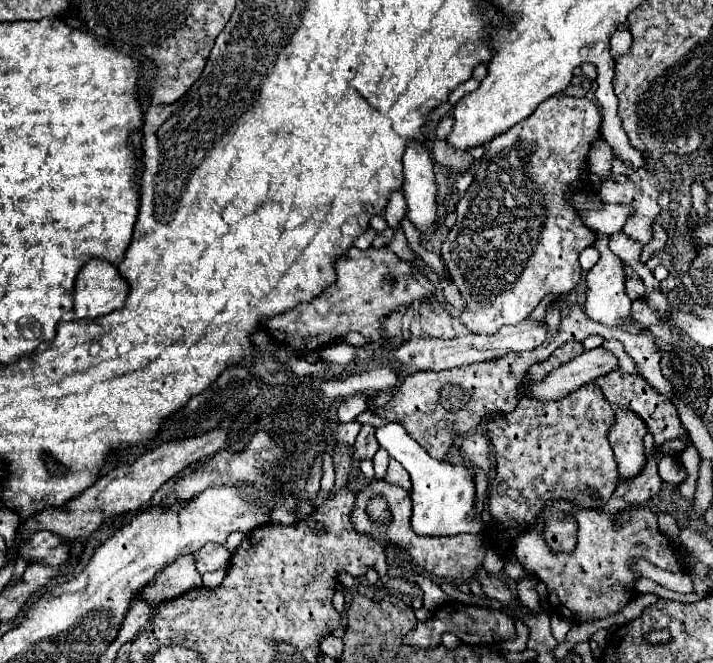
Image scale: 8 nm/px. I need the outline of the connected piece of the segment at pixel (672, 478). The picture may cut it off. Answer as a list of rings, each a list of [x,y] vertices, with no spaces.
[[[664,456],[660,460],[660,476],[666,482],[680,484],[686,478],[686,470],[684,470],[684,466],[678,466],[678,462],[674,462],[674,456]]]

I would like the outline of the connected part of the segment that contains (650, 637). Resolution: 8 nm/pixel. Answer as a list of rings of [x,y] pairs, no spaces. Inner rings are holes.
[[[662,628],[662,630],[654,630],[654,632],[650,632],[650,634],[646,634],[646,642],[654,642],[654,644],[668,644],[668,642],[672,642],[672,636],[670,636],[670,632],[666,632],[666,628]]]

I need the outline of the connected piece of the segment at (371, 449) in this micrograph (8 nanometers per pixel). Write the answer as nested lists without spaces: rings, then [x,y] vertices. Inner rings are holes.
[[[362,424],[360,434],[356,438],[356,444],[354,444],[354,456],[352,456],[352,468],[350,468],[352,476],[360,474],[360,462],[362,460],[372,460],[379,450],[380,445],[375,438],[375,432],[374,426]]]

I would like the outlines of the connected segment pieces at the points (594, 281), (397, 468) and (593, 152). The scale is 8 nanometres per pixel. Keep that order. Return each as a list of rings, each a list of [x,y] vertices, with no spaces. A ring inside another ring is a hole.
[[[596,234],[594,240],[594,248],[600,252],[600,260],[596,262],[596,266],[586,274],[586,284],[588,284],[588,292],[586,292],[586,316],[598,324],[610,326],[610,328],[620,328],[624,332],[630,334],[642,334],[644,330],[638,328],[632,320],[630,320],[630,308],[632,308],[632,300],[626,296],[624,292],[624,266],[622,260],[608,248],[610,236],[608,234]]]
[[[394,458],[390,460],[388,474],[386,474],[386,478],[384,478],[384,480],[386,480],[386,482],[390,482],[390,484],[398,484],[398,486],[402,486],[402,488],[410,490],[410,476],[406,474],[404,466],[400,466]]]
[[[600,136],[592,142],[590,152],[588,152],[588,168],[596,174],[600,174],[600,180],[610,174],[610,162],[612,162],[612,146]]]

